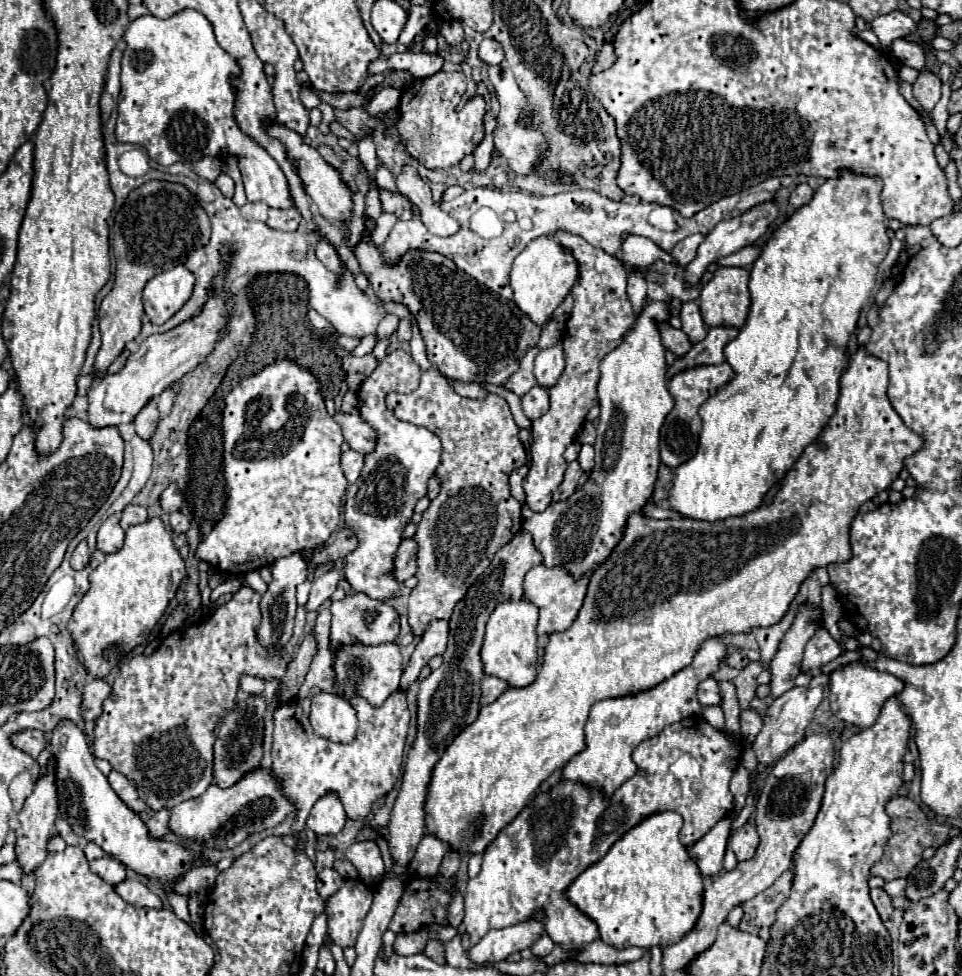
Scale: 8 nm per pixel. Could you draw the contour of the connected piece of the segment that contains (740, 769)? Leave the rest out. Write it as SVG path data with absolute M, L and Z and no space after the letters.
M739 764L733 774L733 780L731 780L731 792L735 796L733 812L739 812L745 806L749 790L751 790L751 772L743 764Z

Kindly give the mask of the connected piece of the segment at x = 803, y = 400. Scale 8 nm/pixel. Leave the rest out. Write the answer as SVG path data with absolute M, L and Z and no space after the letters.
M839 170L837 178L829 178L825 180L815 192L813 198L797 208L773 234L771 238L765 242L759 258L753 262L751 268L751 276L749 276L749 292L751 292L751 306L749 306L749 316L745 326L739 330L739 336L735 340L731 340L725 346L725 358L727 362L733 366L735 370L735 378L721 386L719 392L715 396L711 396L701 408L699 408L699 416L703 422L703 430L701 430L701 442L699 442L699 450L697 454L681 464L679 468L673 470L673 488L671 488L671 508L681 512L687 518L695 518L695 520L723 520L727 516L743 516L751 510L755 510L761 502L763 496L767 494L767 490L777 484L785 472L795 464L795 460L803 454L803 448L807 444L811 444L811 440L815 440L815 436L821 432L823 424L827 424L827 420L835 414L835 402L839 398L839 378L843 374L843 366L847 364L847 350L849 350L849 338L855 332L859 320L859 314L863 307L873 301L874 295L879 290L879 283L876 275L879 270L879 264L883 262L883 258L889 252L889 236L887 236L887 226L885 226L885 214L881 208L881 178L879 176L867 176L867 174L855 174L851 170Z

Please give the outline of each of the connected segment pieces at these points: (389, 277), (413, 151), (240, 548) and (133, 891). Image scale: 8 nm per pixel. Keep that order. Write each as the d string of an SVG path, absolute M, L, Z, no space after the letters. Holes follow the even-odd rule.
M365 240L353 244L351 250L377 298L409 308L425 340L429 362L447 378L505 384L507 378L517 372L525 352L533 348L541 336L541 326L531 322L513 300L491 292L439 252L407 250L397 264L387 264L381 248Z
M437 72L429 78L415 80L405 88L399 104L399 124L397 130L407 142L407 152L427 168L449 168L457 166L463 156L471 154L481 140L485 138L483 114L469 116L459 114L457 104L465 92L465 74L463 72ZM419 106L421 106L421 126L419 126Z
M283 360L283 362L275 362L267 368L263 368L259 374L253 374L245 380L241 380L225 398L225 408L223 408L223 444L225 444L225 454L223 454L223 472L225 472L225 482L227 482L227 506L223 512L223 518L219 522L215 522L213 530L197 544L195 550L195 558L203 560L223 572L231 572L231 574L247 574L251 570L259 570L263 566L271 566L277 558L283 556L291 556L295 552L301 550L311 550L317 546L323 546L331 532L335 530L335 526L339 524L341 518L341 498L347 490L347 480L341 472L339 466L339 458L341 458L341 444L343 444L343 434L339 432L339 424L335 424L335 420L327 414L325 410L325 402L319 390L319 382L315 380L315 376L305 370L299 368L297 364Z
M123 880L115 886L115 892L129 902L131 906L143 906L143 908L161 908L161 900L141 882L135 880Z

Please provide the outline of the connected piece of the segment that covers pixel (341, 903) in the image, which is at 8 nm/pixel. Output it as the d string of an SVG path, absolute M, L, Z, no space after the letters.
M347 880L325 902L327 936L341 948L355 946L355 940L363 928L363 916L371 908L371 888L359 880Z

